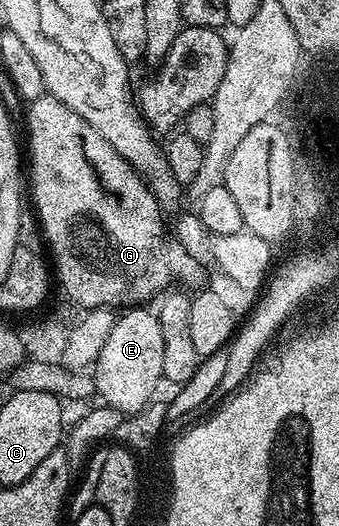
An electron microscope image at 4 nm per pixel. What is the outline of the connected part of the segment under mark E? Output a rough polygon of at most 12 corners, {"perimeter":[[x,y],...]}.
{"perimeter":[[158,312],[115,318],[93,366],[102,404],[147,408],[163,381]]}

